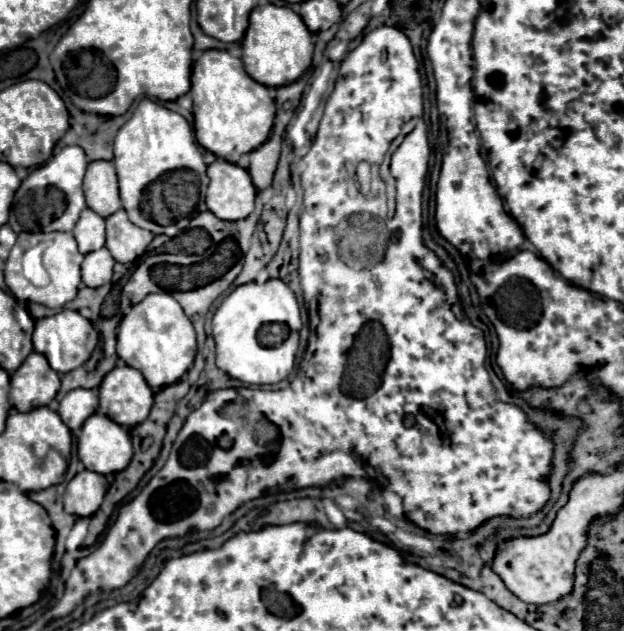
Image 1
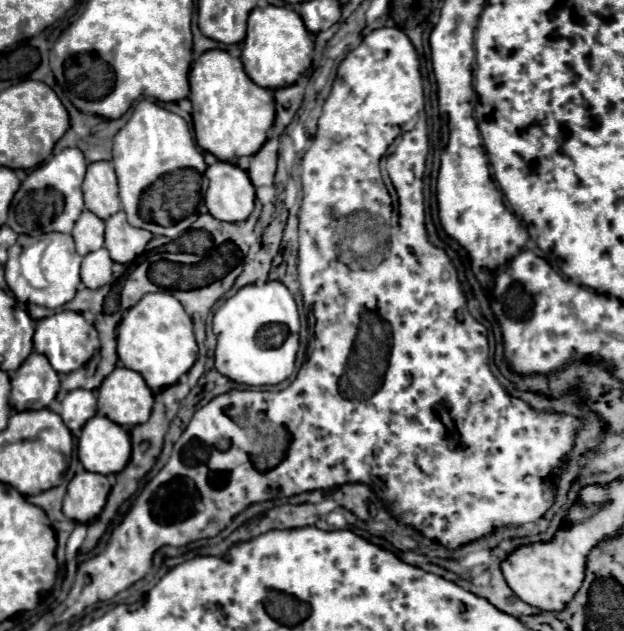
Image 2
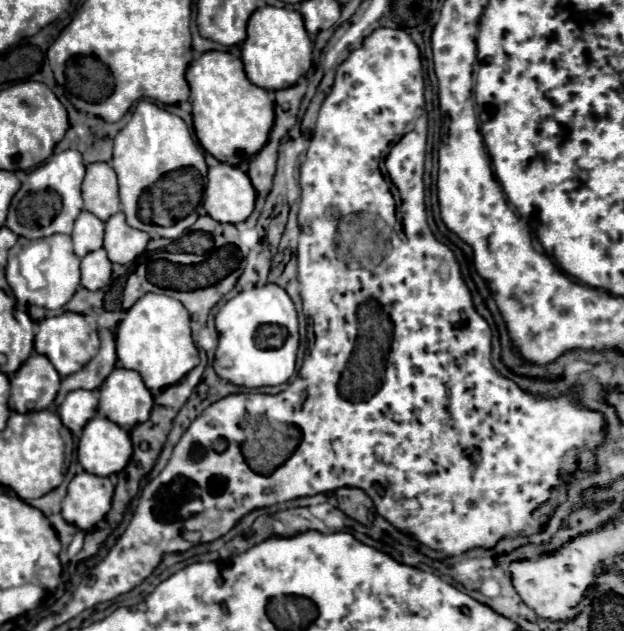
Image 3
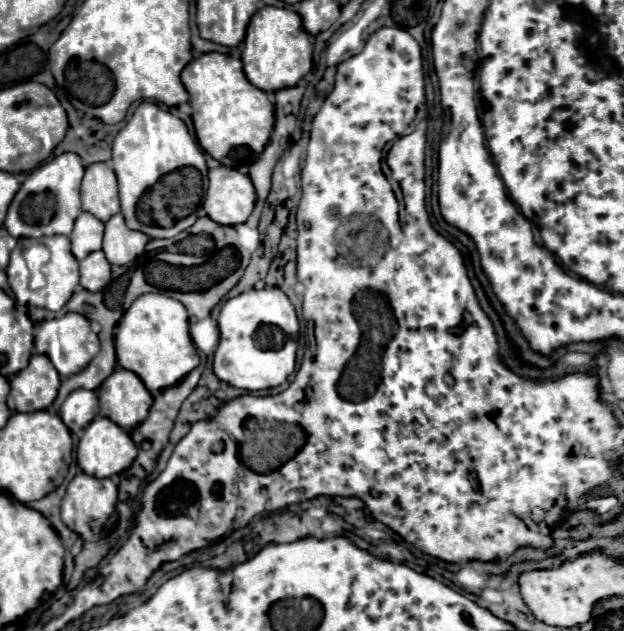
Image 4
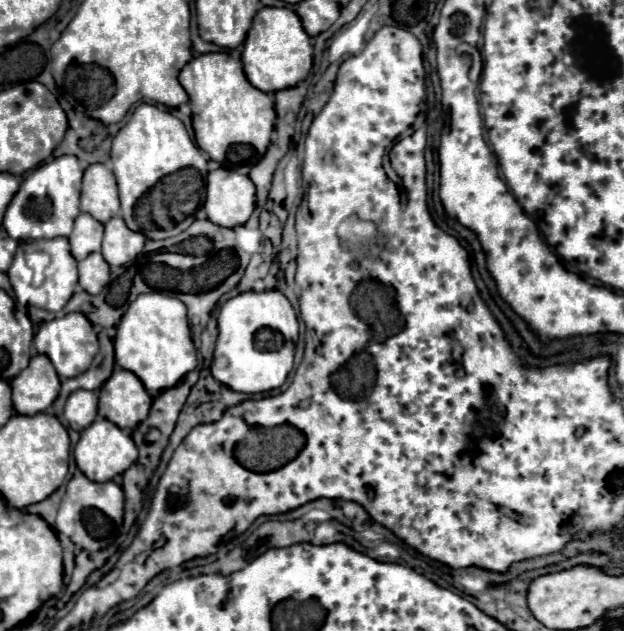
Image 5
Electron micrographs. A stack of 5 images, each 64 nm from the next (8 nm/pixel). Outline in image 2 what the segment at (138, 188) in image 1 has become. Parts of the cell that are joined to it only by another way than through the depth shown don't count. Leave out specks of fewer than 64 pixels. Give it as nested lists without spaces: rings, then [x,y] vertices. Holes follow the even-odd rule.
[[[140,100],[132,112],[132,118],[114,136],[112,162],[116,168],[116,176],[118,176],[122,208],[132,226],[140,228],[140,224],[144,224],[144,220],[140,220],[136,208],[138,208],[140,192],[144,188],[148,188],[148,184],[152,184],[152,180],[156,180],[158,176],[162,176],[166,172],[178,170],[178,168],[194,168],[200,174],[205,173],[208,166],[204,160],[204,154],[192,137],[192,131],[184,122],[184,118],[164,110],[162,106],[158,106],[150,100]]]

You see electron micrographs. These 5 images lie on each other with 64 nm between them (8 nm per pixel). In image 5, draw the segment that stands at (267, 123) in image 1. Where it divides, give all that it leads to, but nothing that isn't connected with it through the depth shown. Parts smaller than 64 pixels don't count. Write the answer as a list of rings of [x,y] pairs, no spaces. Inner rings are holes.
[[[224,52],[200,54],[180,70],[180,84],[184,86],[184,90],[190,96],[196,144],[200,150],[204,150],[210,156],[210,160],[214,160],[226,168],[234,168],[234,166],[252,166],[264,156],[264,152],[268,150],[270,134],[272,134],[276,122],[275,95],[274,93],[260,92],[258,88],[254,88],[246,80],[240,60],[236,60]]]

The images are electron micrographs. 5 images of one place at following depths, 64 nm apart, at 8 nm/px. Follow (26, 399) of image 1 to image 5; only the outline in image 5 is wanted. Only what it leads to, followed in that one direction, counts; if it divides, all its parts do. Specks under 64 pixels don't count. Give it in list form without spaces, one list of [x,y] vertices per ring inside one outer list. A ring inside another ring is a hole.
[[[36,354],[28,368],[10,380],[12,404],[18,414],[44,412],[60,392],[60,378],[48,356]]]

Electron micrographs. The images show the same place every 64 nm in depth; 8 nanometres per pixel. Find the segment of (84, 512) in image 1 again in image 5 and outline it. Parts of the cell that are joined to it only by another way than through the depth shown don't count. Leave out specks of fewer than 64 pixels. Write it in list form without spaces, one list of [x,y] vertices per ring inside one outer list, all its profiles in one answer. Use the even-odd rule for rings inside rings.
[[[76,474],[68,486],[66,486],[66,494],[60,502],[60,510],[58,510],[58,516],[56,516],[56,530],[66,534],[76,546],[80,546],[82,550],[88,550],[88,552],[94,552],[94,550],[102,550],[104,548],[104,542],[102,540],[94,540],[88,536],[86,528],[82,526],[82,512],[88,510],[88,508],[96,508],[100,510],[102,514],[106,514],[110,520],[114,520],[116,524],[122,524],[124,520],[124,490],[114,484],[114,482],[104,482],[104,484],[98,484],[98,482],[90,482],[84,474]]]

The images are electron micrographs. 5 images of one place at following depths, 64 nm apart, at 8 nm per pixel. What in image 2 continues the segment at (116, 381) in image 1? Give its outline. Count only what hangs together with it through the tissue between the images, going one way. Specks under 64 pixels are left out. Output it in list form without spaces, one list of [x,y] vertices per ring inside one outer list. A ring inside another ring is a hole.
[[[114,368],[98,388],[98,414],[124,428],[144,424],[152,412],[152,404],[154,396],[144,378],[130,368]]]

